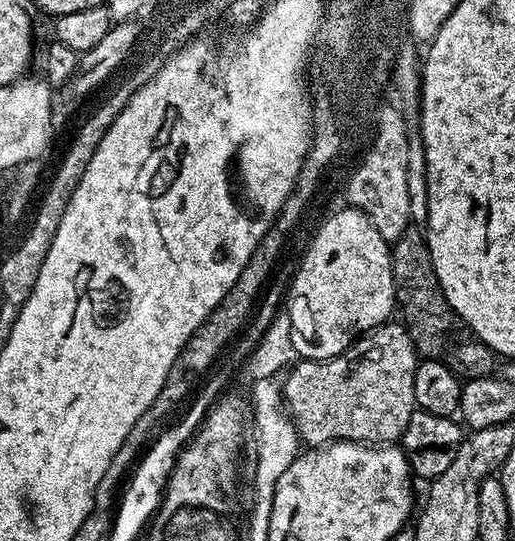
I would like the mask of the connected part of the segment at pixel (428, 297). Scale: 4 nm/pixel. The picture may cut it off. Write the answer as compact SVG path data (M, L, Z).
M420 229L405 231L402 237L391 244L390 250L396 301L399 310L404 310L402 322L414 341L417 356L440 362L464 381L491 376L497 370L497 356L446 301L434 273L434 261L430 257L425 232Z

